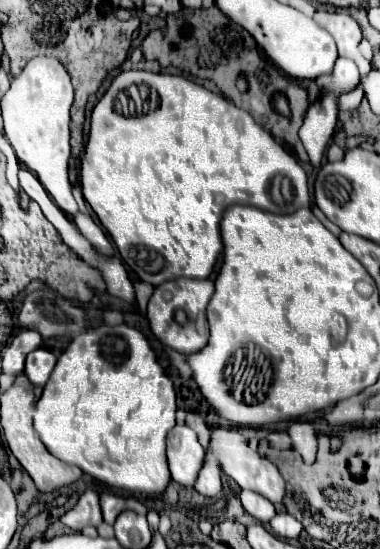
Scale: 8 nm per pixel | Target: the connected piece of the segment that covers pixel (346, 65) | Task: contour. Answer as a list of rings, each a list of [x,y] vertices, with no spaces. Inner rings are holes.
[[[338,53],[336,60],[336,67],[334,67],[334,73],[332,75],[326,75],[322,79],[316,79],[320,91],[328,91],[328,89],[334,89],[334,91],[350,91],[356,87],[360,79],[360,73],[358,73],[358,67],[352,57],[342,57]],[[322,85],[326,89],[322,89]]]

